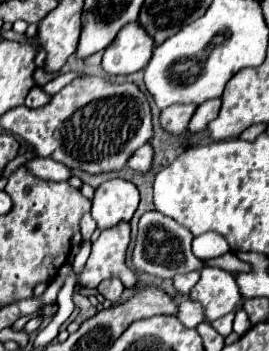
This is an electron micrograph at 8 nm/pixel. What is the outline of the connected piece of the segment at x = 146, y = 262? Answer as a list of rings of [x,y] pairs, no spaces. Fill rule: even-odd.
[[[156,210],[146,212],[140,218],[138,238],[136,238],[136,248],[134,248],[134,254],[132,254],[132,262],[140,270],[144,270],[152,276],[158,276],[158,278],[174,278],[178,274],[188,274],[192,270],[202,270],[204,260],[200,260],[192,254],[190,244],[192,244],[192,234],[188,230],[184,230],[184,226],[176,224],[172,218],[156,212]]]

